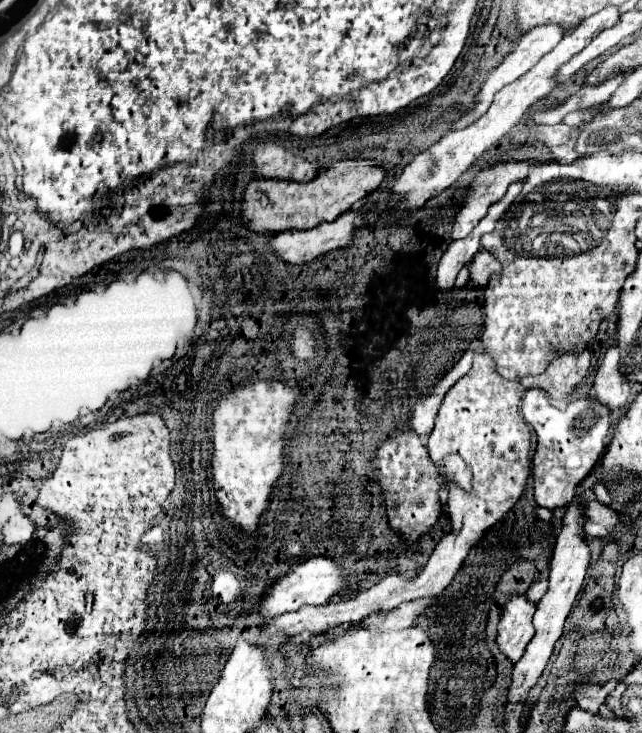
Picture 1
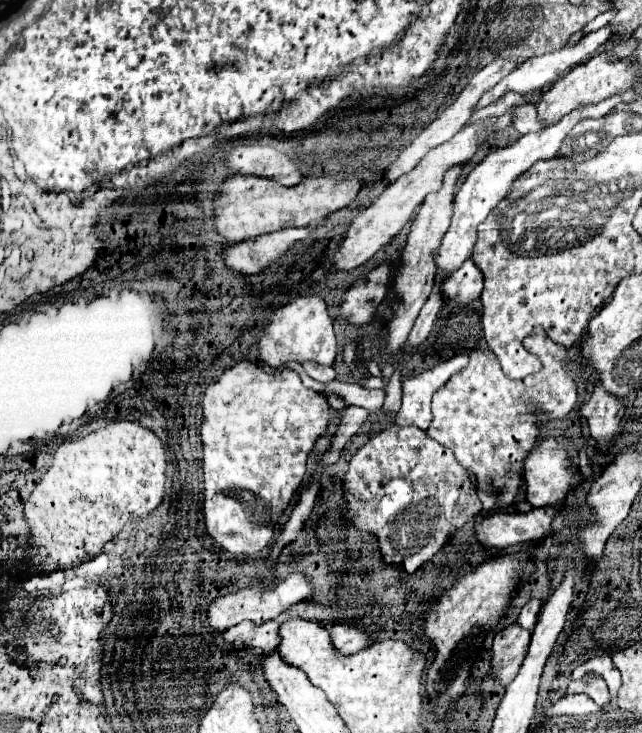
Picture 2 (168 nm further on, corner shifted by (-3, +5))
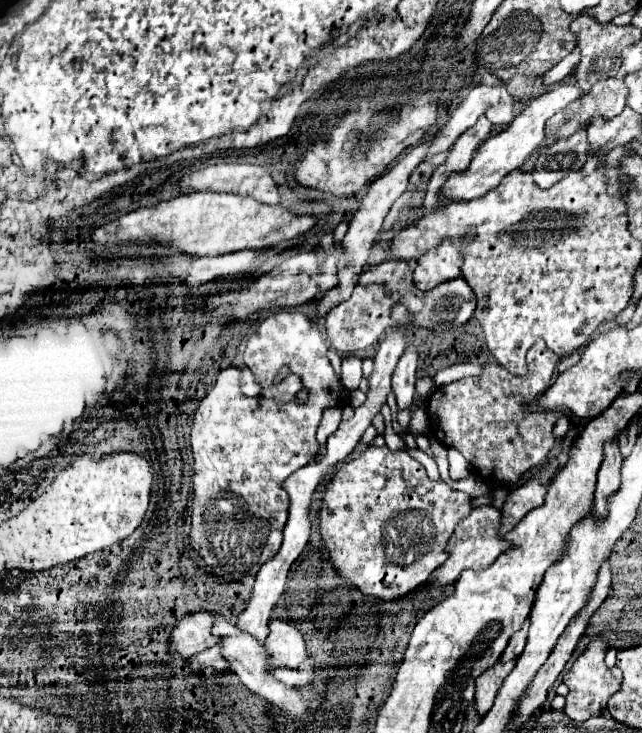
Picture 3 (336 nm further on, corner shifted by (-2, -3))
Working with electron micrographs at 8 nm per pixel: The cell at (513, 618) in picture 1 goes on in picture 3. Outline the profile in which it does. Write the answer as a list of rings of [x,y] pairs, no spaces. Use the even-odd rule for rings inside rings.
[[[515,658],[509,662],[495,662],[481,678],[477,678],[477,692],[475,692],[475,708],[477,712],[483,716],[491,710],[493,700],[503,684],[503,680],[507,678],[507,674],[515,668]]]

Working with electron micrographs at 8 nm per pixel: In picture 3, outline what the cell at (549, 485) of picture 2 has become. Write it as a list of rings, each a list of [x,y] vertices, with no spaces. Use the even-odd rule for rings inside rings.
[[[531,478],[523,486],[515,488],[509,494],[509,498],[505,502],[505,508],[503,508],[501,534],[507,534],[509,530],[513,530],[527,512],[545,504],[547,490],[549,490],[549,484],[541,484],[539,478]]]

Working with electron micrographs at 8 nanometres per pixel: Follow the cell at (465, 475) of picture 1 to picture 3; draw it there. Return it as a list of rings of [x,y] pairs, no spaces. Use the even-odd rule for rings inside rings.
[[[367,446],[367,450],[357,456],[355,460],[343,464],[337,474],[333,476],[333,480],[329,482],[325,494],[323,494],[323,506],[321,506],[321,538],[325,542],[325,548],[329,552],[329,558],[333,560],[333,566],[335,570],[339,572],[339,576],[345,580],[347,586],[357,586],[363,594],[367,596],[375,596],[375,598],[381,598],[381,600],[395,600],[395,598],[401,598],[405,594],[409,594],[411,590],[415,590],[417,586],[425,584],[429,580],[429,576],[433,574],[433,570],[437,570],[445,560],[447,560],[447,544],[449,544],[449,538],[453,536],[457,524],[469,516],[469,512],[473,510],[471,506],[471,496],[467,496],[465,492],[459,492],[459,490],[453,490],[445,480],[431,480],[423,468],[423,464],[419,464],[417,460],[411,458],[409,450],[407,448],[401,448],[401,450],[389,450],[387,446]]]

